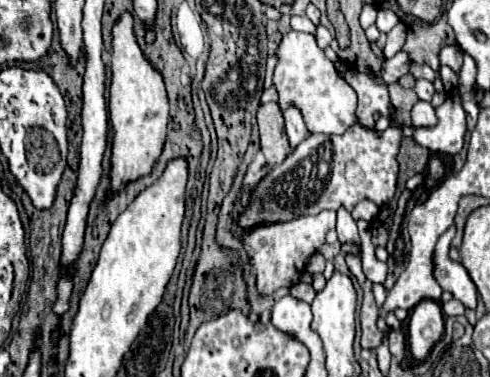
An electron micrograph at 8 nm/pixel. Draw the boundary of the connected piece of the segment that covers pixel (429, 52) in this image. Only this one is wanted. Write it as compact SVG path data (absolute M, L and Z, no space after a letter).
M435 21L427 25L411 25L407 29L407 41L403 51L409 53L411 61L425 63L433 71L439 71L439 51L445 45L455 45L453 31L447 21Z

